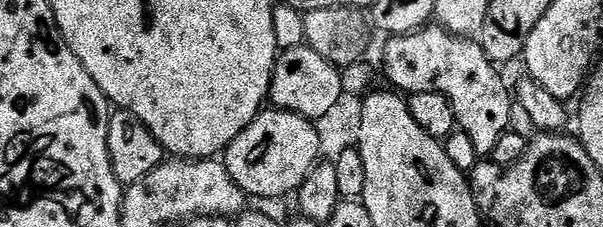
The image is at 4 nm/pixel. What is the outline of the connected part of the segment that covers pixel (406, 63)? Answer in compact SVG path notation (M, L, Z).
M429 23L413 33L389 36L384 45L384 73L393 90L404 95L434 91L446 95L454 107L456 124L474 143L481 159L491 158L494 146L512 123L513 94L504 86L497 66L486 55L479 40L459 37L439 23Z

